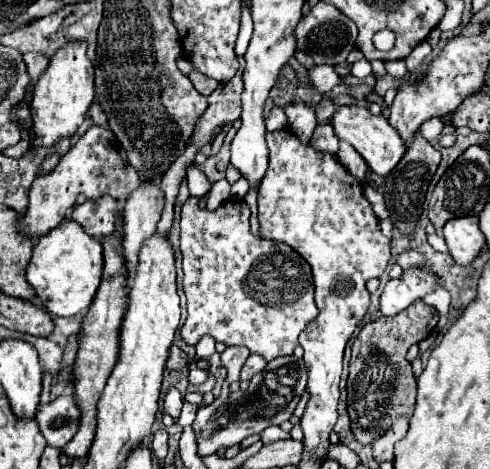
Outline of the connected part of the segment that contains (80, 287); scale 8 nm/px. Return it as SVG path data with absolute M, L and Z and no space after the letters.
M68 219L38 239L26 269L26 279L36 289L36 295L48 313L72 317L90 307L100 285L102 267L102 243L88 235L80 223Z

